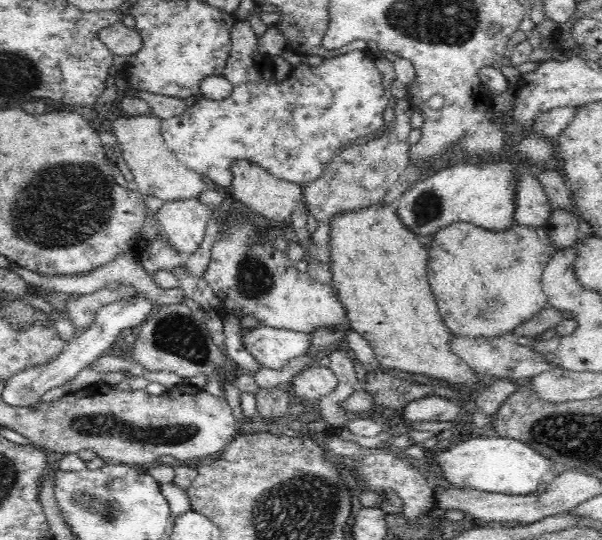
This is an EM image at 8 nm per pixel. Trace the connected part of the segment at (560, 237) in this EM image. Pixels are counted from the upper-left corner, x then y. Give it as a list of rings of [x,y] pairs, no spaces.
[[[557,209],[551,214],[545,230],[557,250],[575,246],[578,238],[582,236],[579,231],[579,216],[564,209]]]

